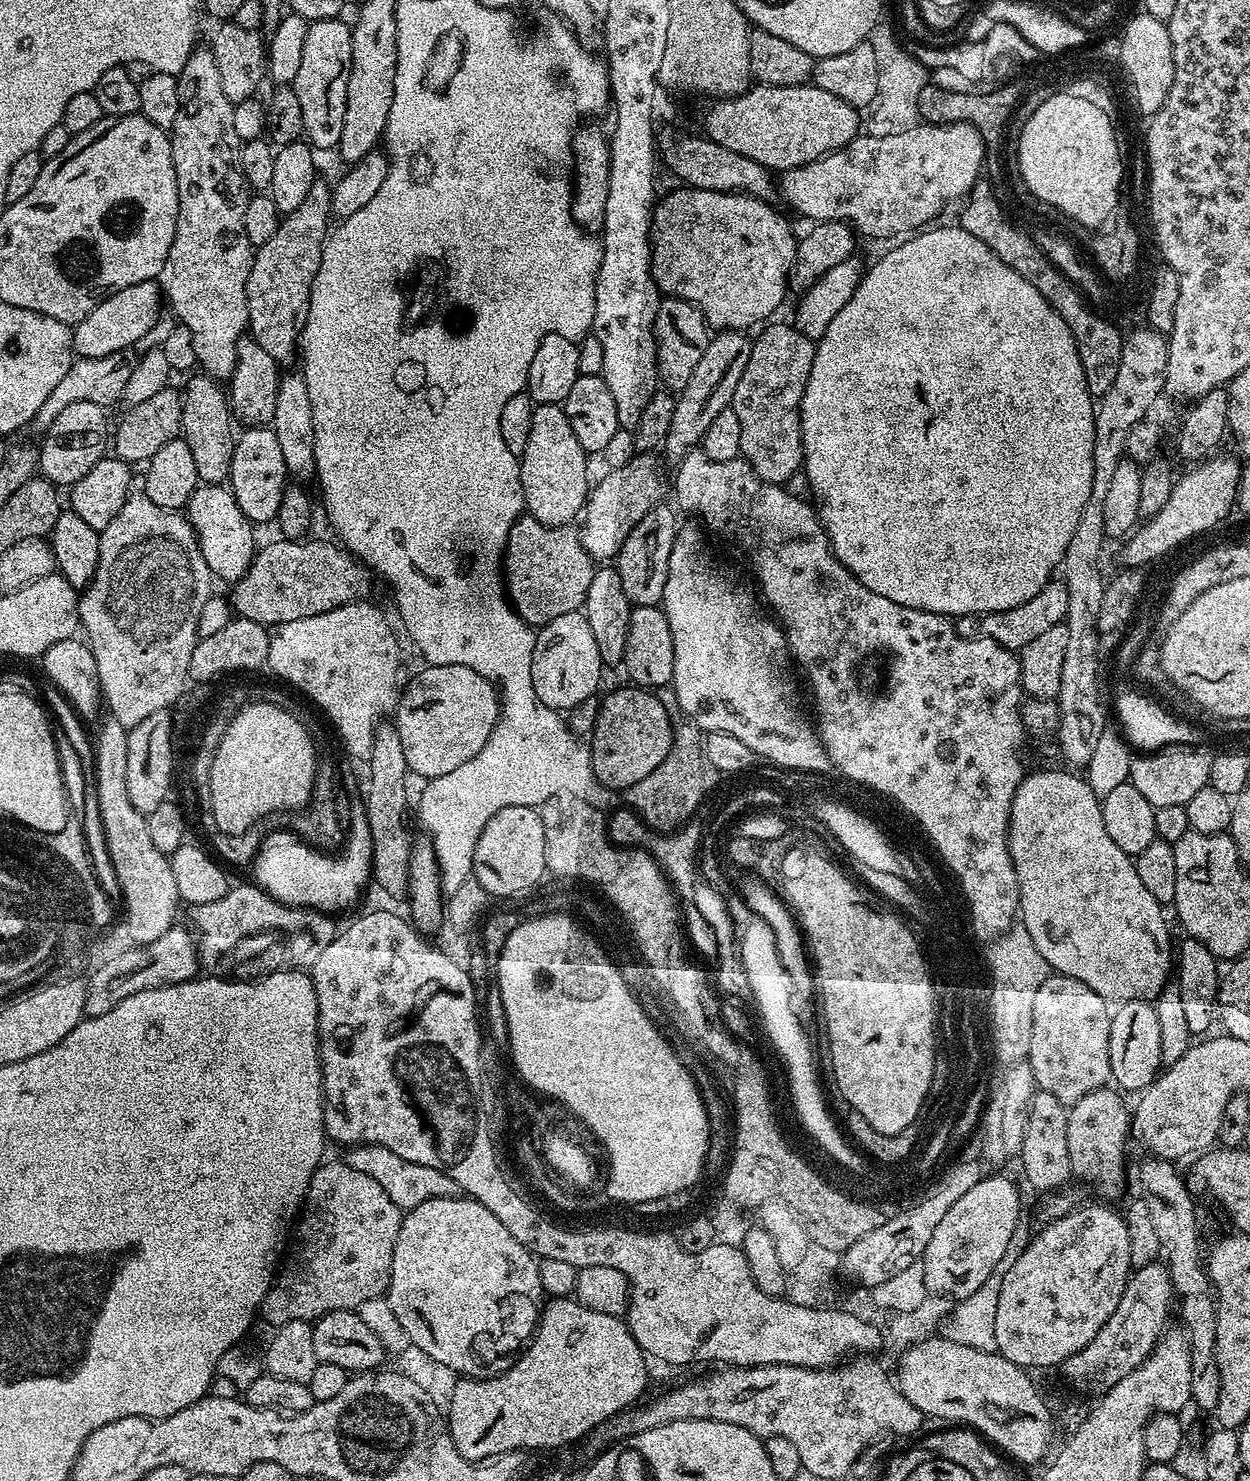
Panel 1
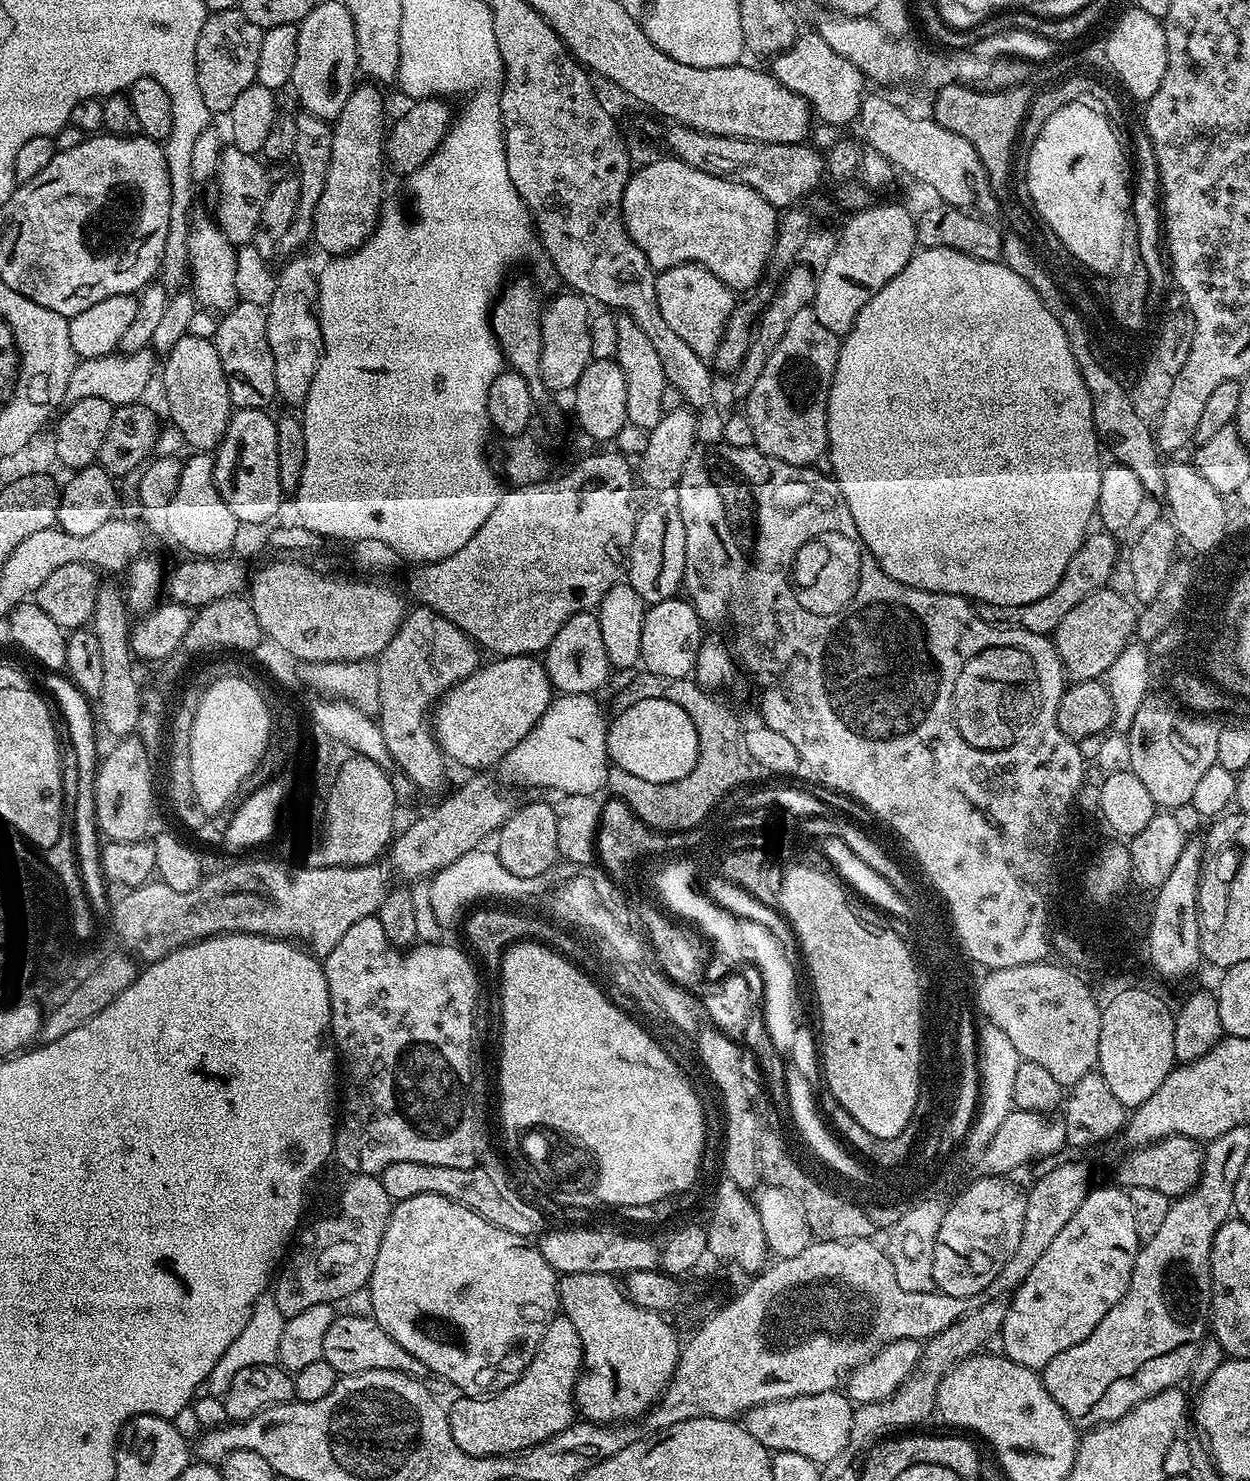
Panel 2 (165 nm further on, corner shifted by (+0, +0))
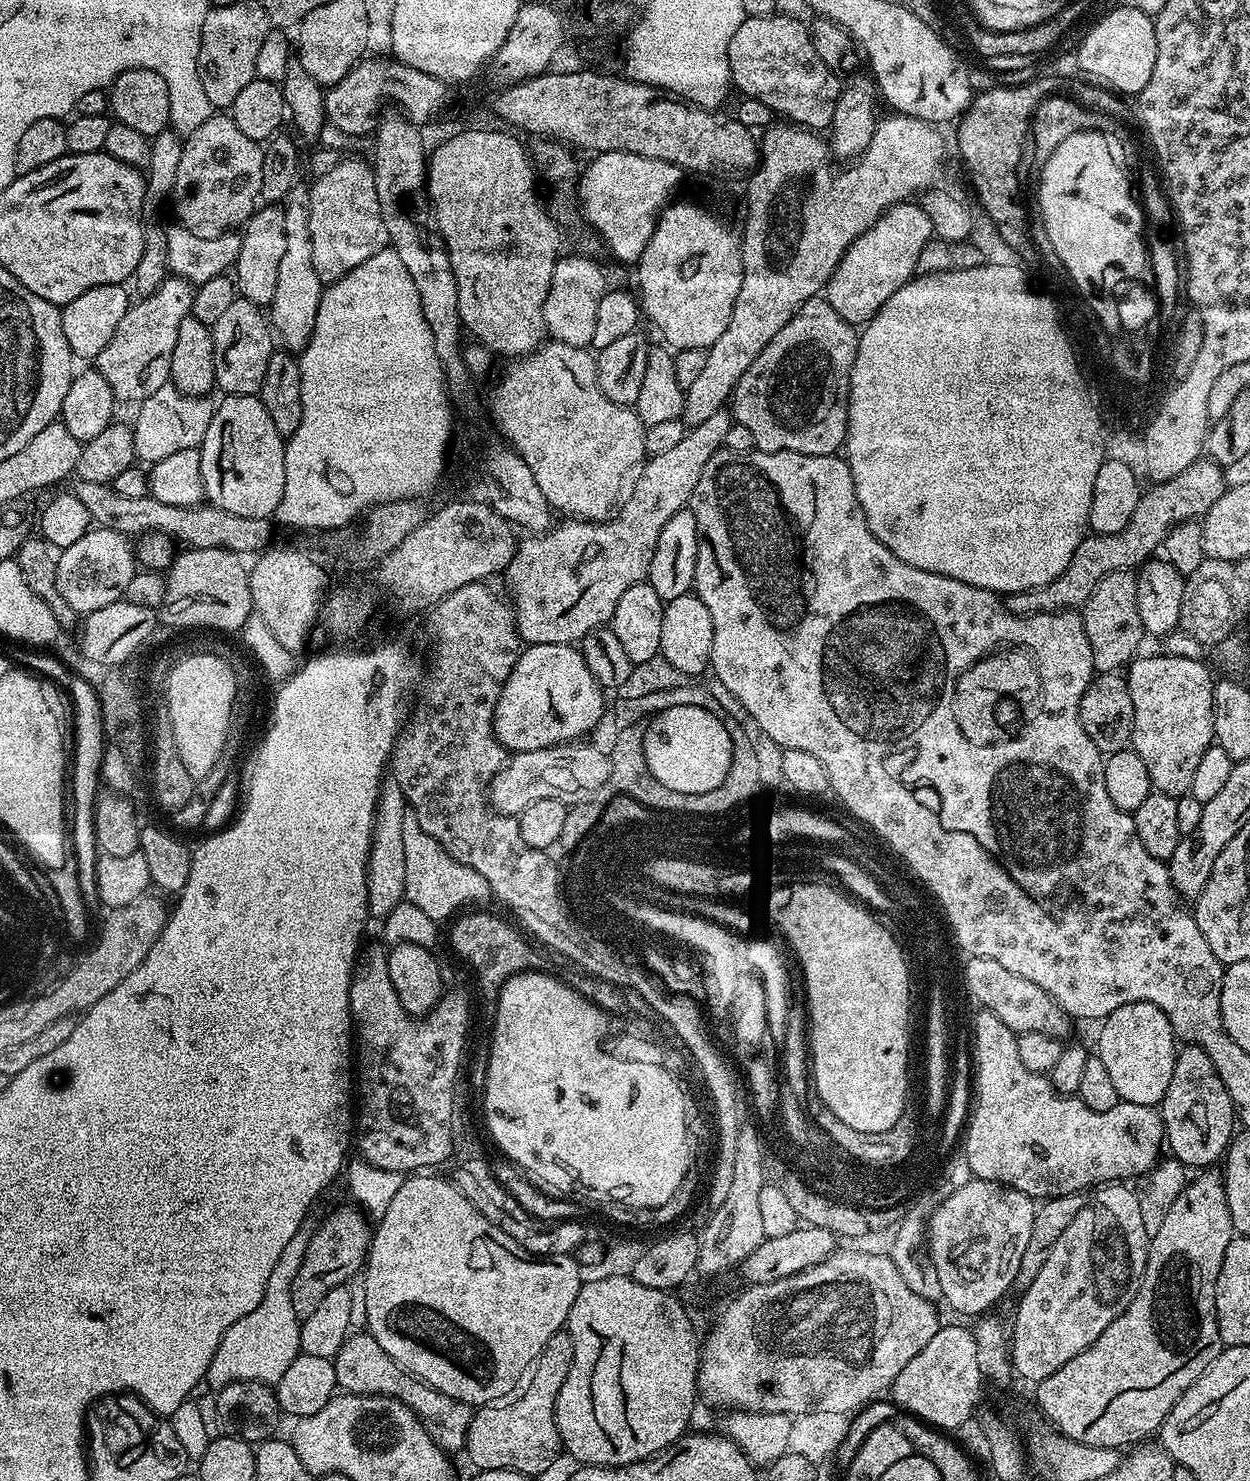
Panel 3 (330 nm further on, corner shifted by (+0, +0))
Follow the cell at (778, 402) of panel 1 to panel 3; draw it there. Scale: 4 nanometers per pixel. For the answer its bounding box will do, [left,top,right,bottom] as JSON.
[730,298,860,456]

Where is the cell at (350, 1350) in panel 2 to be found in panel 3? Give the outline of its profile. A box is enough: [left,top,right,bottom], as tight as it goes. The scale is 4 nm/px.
[334,1330,473,1454]

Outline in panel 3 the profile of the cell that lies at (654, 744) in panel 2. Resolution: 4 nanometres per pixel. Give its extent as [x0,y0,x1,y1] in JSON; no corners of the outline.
[643,702,732,793]

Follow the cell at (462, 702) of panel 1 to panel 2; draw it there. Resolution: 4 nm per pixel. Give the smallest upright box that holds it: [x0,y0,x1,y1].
[434,656,554,770]

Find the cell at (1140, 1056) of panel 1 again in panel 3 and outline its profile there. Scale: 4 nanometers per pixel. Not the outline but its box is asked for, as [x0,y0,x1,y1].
[1095,1002,1178,1105]

